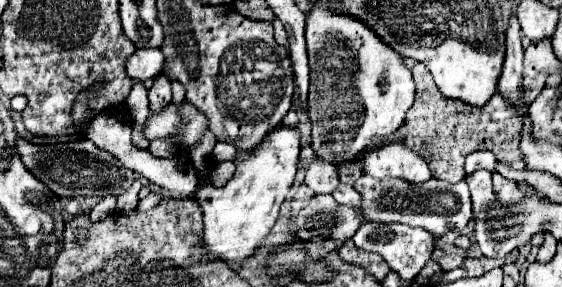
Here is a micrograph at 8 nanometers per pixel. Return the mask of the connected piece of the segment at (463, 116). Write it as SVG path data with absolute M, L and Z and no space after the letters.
M416 64L412 68L412 76L416 82L416 102L408 110L402 128L390 140L404 142L408 144L408 148L420 154L428 162L434 178L446 182L464 180L464 158L476 150L490 150L502 164L512 164L520 160L520 118L516 116L514 108L510 108L510 104L500 96L500 92L496 92L482 108L444 98L444 104L436 108L436 116L428 120L428 100L424 100L420 92L428 92L428 88L436 88L436 84L424 64Z

